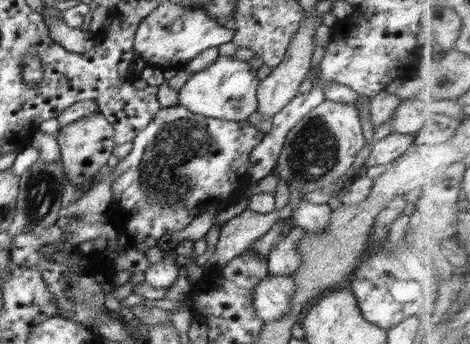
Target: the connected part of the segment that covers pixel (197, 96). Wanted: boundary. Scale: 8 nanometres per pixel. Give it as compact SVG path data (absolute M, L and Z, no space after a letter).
M220 55L209 67L190 75L189 80L178 91L178 103L189 111L205 117L245 121L258 108L256 92L260 80L257 77L257 70L248 62L236 59L232 55Z

